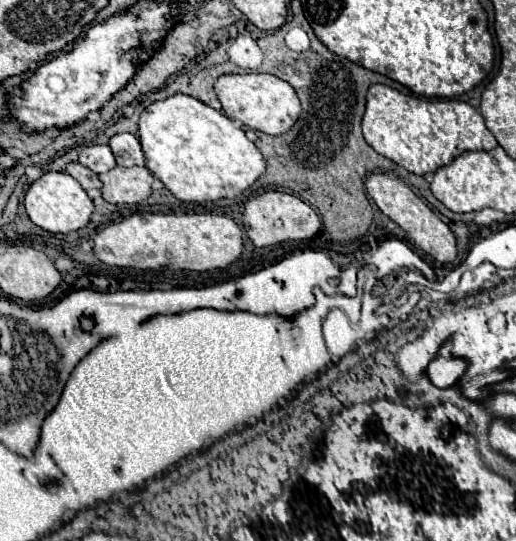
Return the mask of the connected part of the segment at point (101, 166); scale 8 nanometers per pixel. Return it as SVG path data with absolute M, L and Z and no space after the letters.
M93 145L93 147L85 147L81 153L79 153L79 159L77 159L83 167L91 169L93 173L105 173L109 169L113 169L117 163L115 163L115 157L109 149L109 145Z

